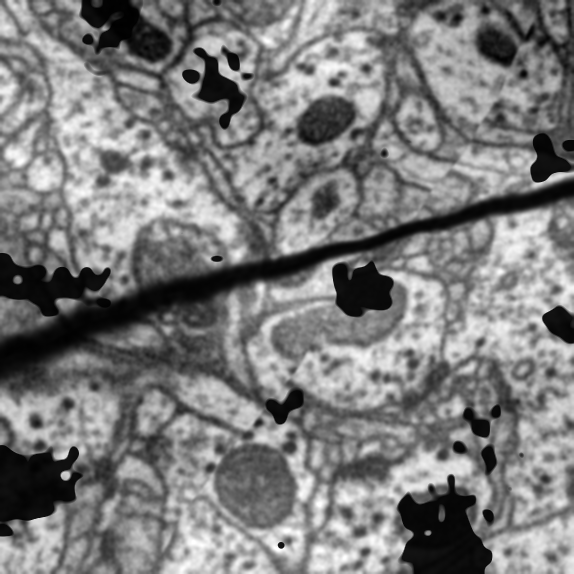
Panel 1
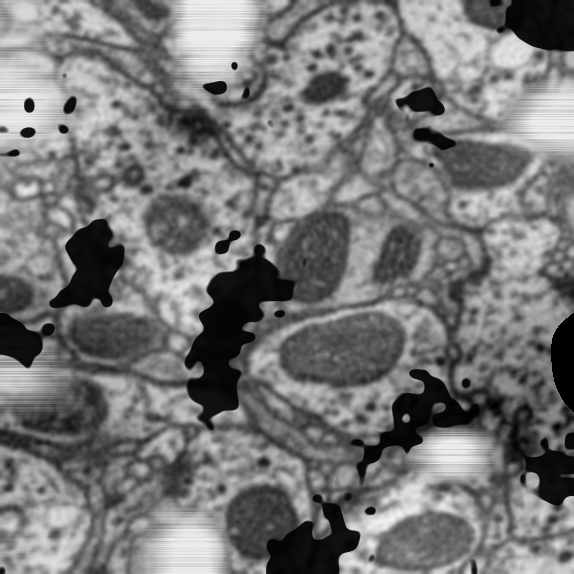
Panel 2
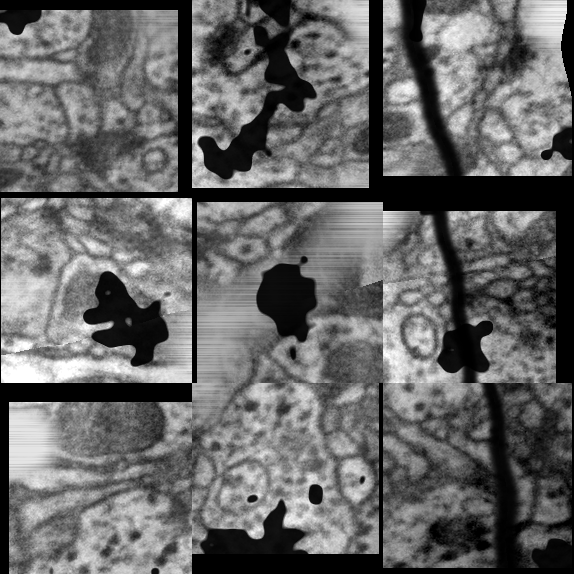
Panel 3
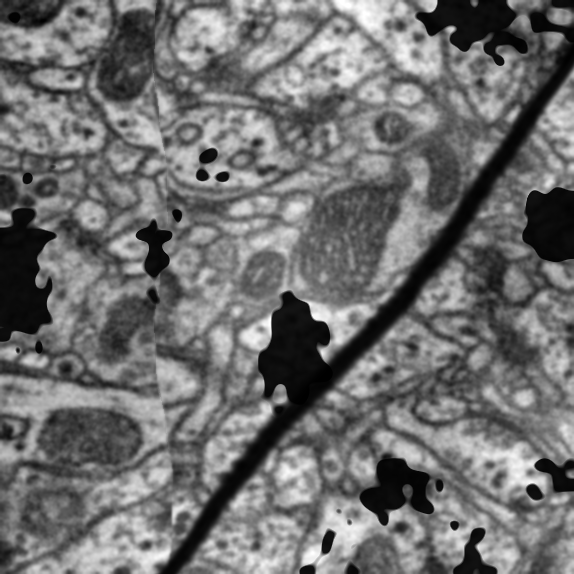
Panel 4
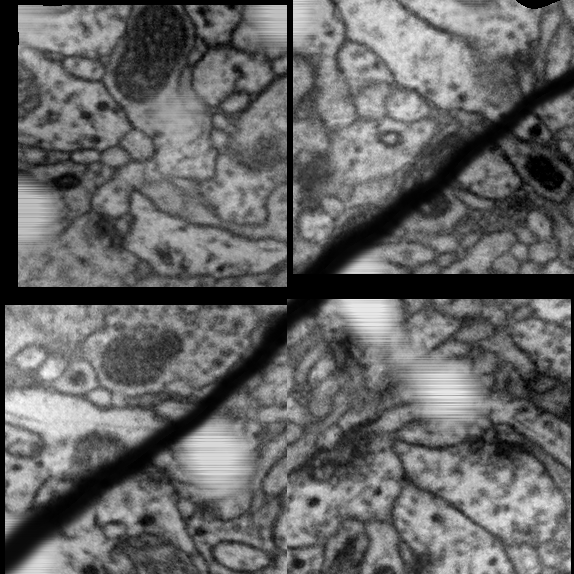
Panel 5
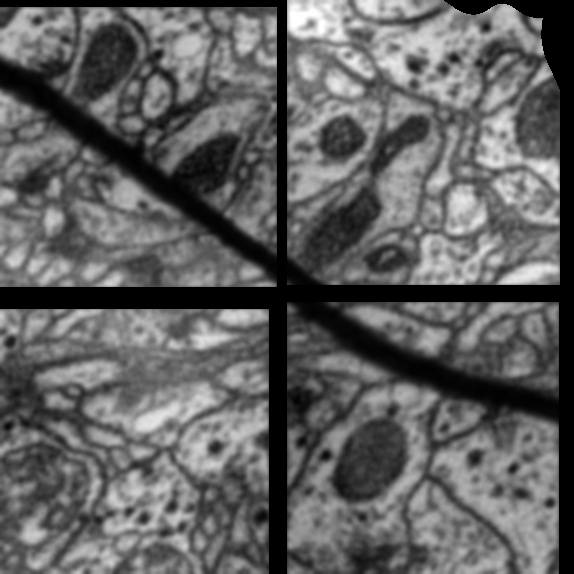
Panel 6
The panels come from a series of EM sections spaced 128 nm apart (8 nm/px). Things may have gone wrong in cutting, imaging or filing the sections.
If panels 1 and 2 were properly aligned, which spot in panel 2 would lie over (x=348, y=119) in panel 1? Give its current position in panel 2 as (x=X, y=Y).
(x=350, y=86)

